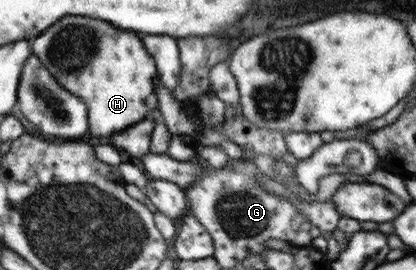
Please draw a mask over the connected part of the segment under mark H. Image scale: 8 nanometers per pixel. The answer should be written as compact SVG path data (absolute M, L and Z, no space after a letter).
M68 16L60 20L56 25L53 25L50 29L47 30L44 34L40 35L38 38L33 40L33 51L36 56L39 56L44 63L44 66L48 67L48 70L51 70L51 73L55 75L55 78L63 84L67 90L70 90L74 95L79 96L84 99L84 102L87 102L90 119L91 119L91 136L92 139L97 138L112 138L114 134L123 132L131 126L139 124L144 119L148 119L149 115L160 106L160 96L158 96L158 86L156 84L159 82L159 66L157 65L157 60L151 51L146 48L146 43L144 42L144 34L139 33L138 31L126 30L123 28L118 28L114 26L113 23L100 20L98 18L88 18L88 16Z

